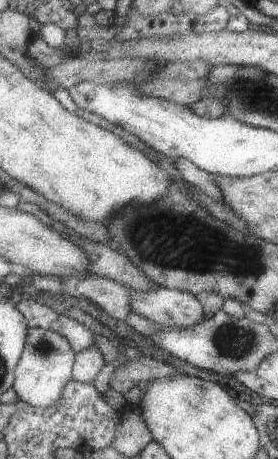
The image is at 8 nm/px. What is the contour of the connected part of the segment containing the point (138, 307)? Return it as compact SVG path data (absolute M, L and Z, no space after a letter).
M159 287L151 292L131 290L133 312L149 318L161 327L191 328L205 322L205 310L198 295L193 292Z

